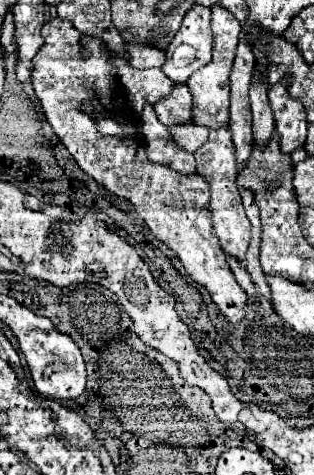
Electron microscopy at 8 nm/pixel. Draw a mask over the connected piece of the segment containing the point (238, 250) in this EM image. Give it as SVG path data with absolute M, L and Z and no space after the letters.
M229 125L211 127L207 143L201 149L197 149L197 153L195 153L195 161L197 161L197 173L203 175L211 185L209 207L213 211L213 231L217 231L217 237L219 237L223 251L233 255L235 259L243 261L245 253L247 253L249 239L251 239L251 223L245 215L245 209L243 209L243 203L241 203L241 193L235 185L235 179L237 179L235 151L237 149L235 149L235 143L231 139Z

